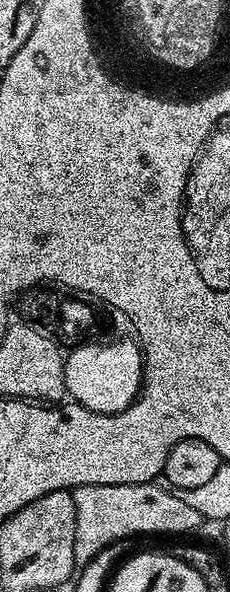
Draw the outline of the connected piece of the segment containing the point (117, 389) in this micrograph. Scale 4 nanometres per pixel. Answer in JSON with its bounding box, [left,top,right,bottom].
[63,336,143,416]

